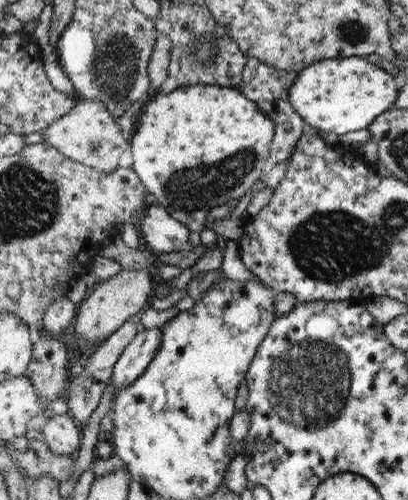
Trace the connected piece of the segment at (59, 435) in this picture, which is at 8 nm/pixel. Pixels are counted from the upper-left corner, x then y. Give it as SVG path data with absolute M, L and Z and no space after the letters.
M70 413L49 416L44 430L49 448L57 455L76 456L83 443L83 428Z

